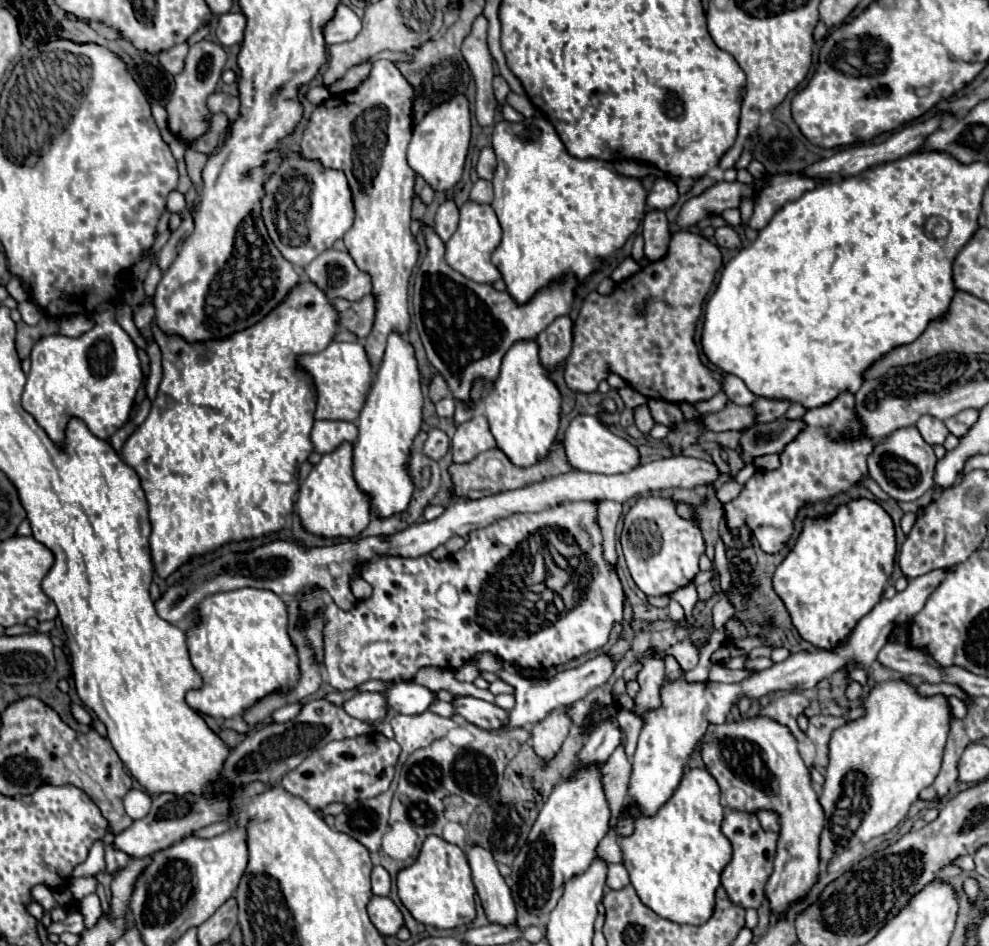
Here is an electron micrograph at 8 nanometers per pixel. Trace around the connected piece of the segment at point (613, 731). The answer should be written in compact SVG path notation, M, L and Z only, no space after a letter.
M608 716L604 722L596 726L588 742L582 746L578 762L606 762L620 742L622 742L620 724L614 716Z

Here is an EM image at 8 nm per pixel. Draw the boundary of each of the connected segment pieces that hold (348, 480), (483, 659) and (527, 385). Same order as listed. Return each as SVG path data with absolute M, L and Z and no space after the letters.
M342 444L330 454L324 454L322 460L312 468L308 478L300 486L298 496L298 516L300 524L308 534L322 538L358 538L368 526L372 514L368 498L360 494L352 478L352 446Z
M478 654L474 658L474 664L480 668L480 670L488 670L488 672L496 672L502 680L506 680L508 684L514 686L514 694L516 694L516 706L510 710L510 724L506 726L506 730L512 730L512 728L518 728L518 726L524 726L524 724L536 724L540 720L546 718L546 714L550 714L552 710L560 708L560 706L570 706L582 698L588 696L588 692L592 692L594 688L606 684L606 680L610 678L614 666L618 664L618 660L614 660L610 654L600 654L588 662L584 662L582 666L578 668L572 668L572 670L566 670L566 672L560 672L556 674L554 678L550 680L536 680L536 678L520 678L516 674L508 674L500 668L500 660L494 656L494 654Z
M516 342L504 356L496 386L484 396L486 418L490 422L496 446L508 456L514 466L526 468L538 464L558 438L560 426L560 392L548 378L548 372L538 360L536 342Z

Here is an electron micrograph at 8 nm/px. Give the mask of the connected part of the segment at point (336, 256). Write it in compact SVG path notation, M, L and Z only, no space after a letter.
M328 248L304 268L304 274L328 300L344 298L358 302L370 294L368 276L360 274L348 252Z

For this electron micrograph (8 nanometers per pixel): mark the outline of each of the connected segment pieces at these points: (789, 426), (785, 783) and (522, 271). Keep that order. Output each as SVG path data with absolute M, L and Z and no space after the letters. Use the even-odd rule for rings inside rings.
M780 418L776 422L758 424L750 430L746 430L740 438L742 444L742 458L746 462L752 462L754 456L762 454L780 454L784 450L784 444L796 438L804 424L800 420L786 420Z
M764 716L740 722L726 720L720 726L708 728L700 752L708 772L720 784L722 806L742 812L768 808L780 814L774 872L766 882L764 896L770 904L770 916L786 918L790 906L804 900L818 880L818 840L824 828L824 812L810 784L810 772L796 748L796 738L786 726ZM736 724L744 726L736 730Z
M526 118L518 124L506 120L498 122L492 134L492 146L498 158L498 168L492 179L492 208L504 230L502 242L492 254L492 262L500 270L506 292L516 304L522 306L530 302L544 286L568 274L574 274L580 286L584 286L600 264L620 250L630 234L638 230L646 210L646 190L642 182L620 176L610 162L572 158L546 118Z

